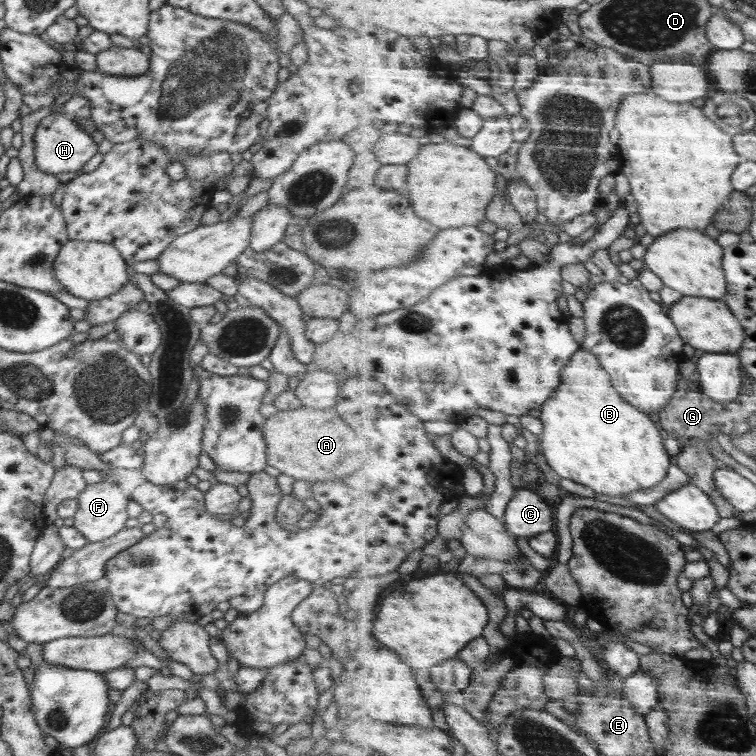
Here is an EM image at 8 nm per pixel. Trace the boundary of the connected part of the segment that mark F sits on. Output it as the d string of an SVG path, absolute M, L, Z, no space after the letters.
M102 480L95 484L86 484L82 494L78 496L78 510L74 515L73 527L89 542L100 542L114 534L118 534L128 520L126 505L130 497L125 495L118 484L110 484Z

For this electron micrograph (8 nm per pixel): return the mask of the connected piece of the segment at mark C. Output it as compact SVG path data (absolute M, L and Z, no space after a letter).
M522 487L508 506L505 525L511 533L529 540L554 530L556 522L555 506L542 494Z

